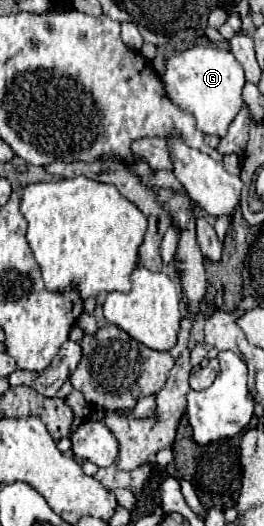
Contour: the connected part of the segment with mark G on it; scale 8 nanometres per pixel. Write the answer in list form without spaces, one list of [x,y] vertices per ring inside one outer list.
[[[191,47],[165,61],[165,75],[161,77],[167,97],[181,107],[185,113],[195,117],[195,125],[205,135],[225,137],[231,121],[239,113],[243,99],[241,91],[245,85],[245,75],[241,63],[227,49],[213,47]]]

